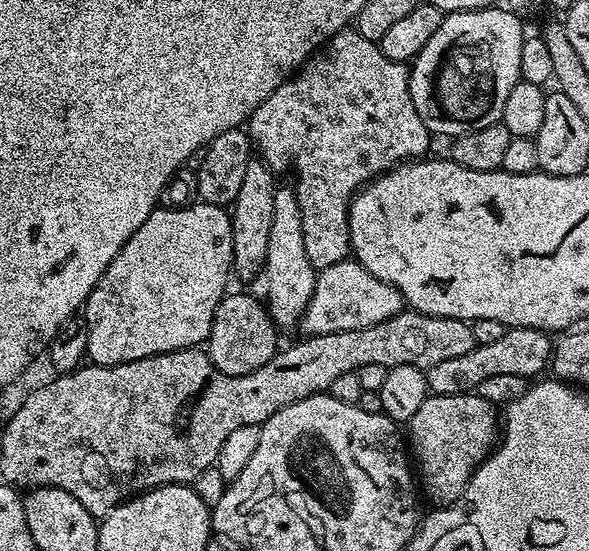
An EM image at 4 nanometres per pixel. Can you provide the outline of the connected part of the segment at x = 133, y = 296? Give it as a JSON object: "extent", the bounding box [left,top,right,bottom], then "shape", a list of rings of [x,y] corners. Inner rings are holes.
{"extent":[84,202,234,366],"shape":[[[195,202],[186,208],[163,208],[161,206],[155,208],[152,214],[148,214],[144,226],[140,226],[140,230],[136,230],[136,234],[132,234],[132,238],[128,238],[128,242],[124,242],[120,254],[116,254],[116,258],[112,258],[108,270],[104,270],[100,282],[96,282],[92,294],[86,299],[84,305],[84,319],[88,334],[86,356],[93,363],[116,366],[117,364],[136,362],[140,358],[148,358],[156,354],[175,352],[181,348],[192,348],[205,342],[212,330],[212,318],[216,314],[216,306],[220,306],[223,296],[227,295],[228,287],[226,288],[226,283],[229,282],[230,276],[232,280],[232,265],[234,263],[234,255],[232,254],[233,241],[230,212],[225,207],[217,204]]]}

